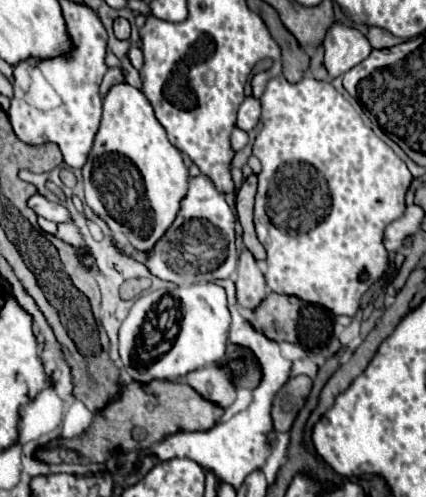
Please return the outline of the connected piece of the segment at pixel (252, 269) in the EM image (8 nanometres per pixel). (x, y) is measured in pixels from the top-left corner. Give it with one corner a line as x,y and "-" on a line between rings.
247,249
241,251
235,285
237,285
237,301
249,311
255,311
259,303
269,295
269,287
265,283
261,267

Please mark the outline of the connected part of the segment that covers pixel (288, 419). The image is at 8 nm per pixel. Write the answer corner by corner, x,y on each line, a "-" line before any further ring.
297,375
291,377
285,387
275,395
273,401
273,423
279,433
289,431
297,413
305,405
305,399
313,387
313,379
307,375

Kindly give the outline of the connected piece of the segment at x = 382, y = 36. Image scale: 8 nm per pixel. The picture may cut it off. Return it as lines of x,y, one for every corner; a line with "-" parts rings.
371,27
367,33
367,41
371,43
373,49
389,49
401,43
401,39
393,39
393,35
389,35
387,31
381,31
377,27

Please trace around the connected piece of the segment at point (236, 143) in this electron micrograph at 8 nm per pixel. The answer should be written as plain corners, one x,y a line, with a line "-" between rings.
235,127
233,133
231,133
231,145
233,145
233,149
235,149
235,151
241,151
241,149
247,145
247,141
249,141
247,133

